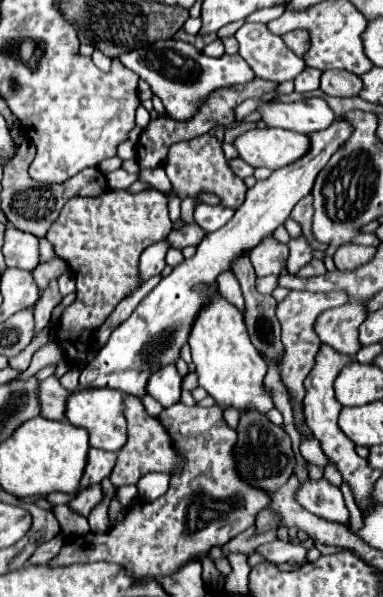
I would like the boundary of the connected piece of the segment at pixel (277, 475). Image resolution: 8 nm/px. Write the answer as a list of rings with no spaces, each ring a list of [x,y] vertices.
[[[254,408],[240,412],[236,434],[238,434],[238,442],[234,446],[234,460],[236,460],[236,470],[240,478],[254,488],[274,494],[282,484],[286,484],[286,480],[290,478],[296,466],[296,456],[292,450],[290,436],[280,426],[272,424],[266,418],[266,414],[260,414]]]

